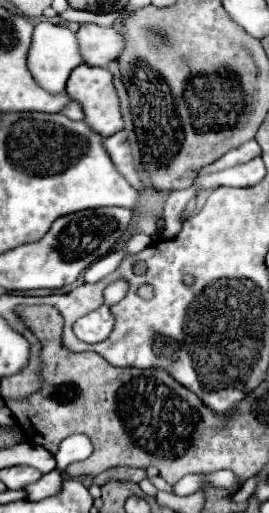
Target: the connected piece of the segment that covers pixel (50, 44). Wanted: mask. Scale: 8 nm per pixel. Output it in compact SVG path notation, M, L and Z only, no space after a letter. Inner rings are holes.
M48 20L36 24L28 66L30 66L30 72L34 74L34 80L44 90L50 90L52 94L60 94L66 86L70 72L80 64L84 64L84 58L80 54L80 46L78 46L78 38L74 30L70 30L66 24L52 24Z

